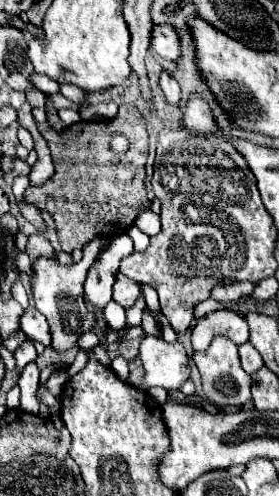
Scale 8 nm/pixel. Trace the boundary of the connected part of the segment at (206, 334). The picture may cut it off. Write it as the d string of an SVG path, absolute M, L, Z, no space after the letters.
M219 309L209 313L205 319L199 319L193 329L193 349L203 351L209 347L213 335L225 335L235 345L241 345L249 339L249 327L243 317L229 309Z

